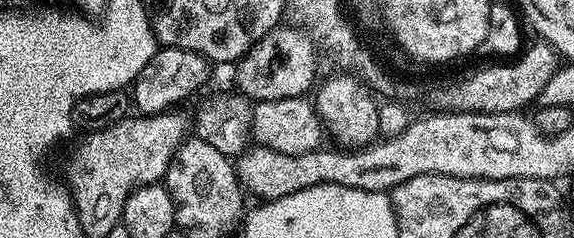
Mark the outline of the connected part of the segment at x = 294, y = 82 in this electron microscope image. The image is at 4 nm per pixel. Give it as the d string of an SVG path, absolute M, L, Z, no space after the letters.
M294 24L283 25L281 30L282 38L278 32L265 34L237 63L239 86L237 89L255 103L309 95L319 77L320 54L314 45L314 39L305 29Z

